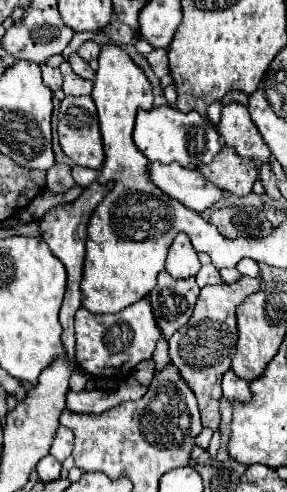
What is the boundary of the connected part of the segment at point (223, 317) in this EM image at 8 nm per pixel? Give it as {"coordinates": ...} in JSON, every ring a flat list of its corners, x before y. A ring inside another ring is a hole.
{"coordinates":[[261,274,251,278,251,276,241,276,235,284,223,284,223,286,205,286,201,288,201,294,197,298,193,316,189,318,191,322,187,322,183,328,179,328,171,338,169,338,169,356,171,362,179,368,181,376,187,380,187,384,191,386,191,390,195,392,197,400,199,400,199,410,201,410,201,422,203,426,209,426,211,430,217,430,219,422,221,422,221,378,223,374,231,368,231,358,235,354,235,344,237,344,237,306,249,296,255,294,257,290,261,290]]}

